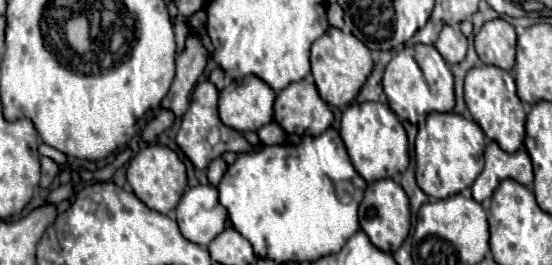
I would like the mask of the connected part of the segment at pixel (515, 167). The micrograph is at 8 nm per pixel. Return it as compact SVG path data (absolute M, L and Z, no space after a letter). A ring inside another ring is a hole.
M489 142L485 148L485 168L477 176L473 184L473 198L477 202L483 202L485 198L493 196L493 190L503 180L517 180L523 186L533 184L533 166L531 158L525 148L517 150L515 154L503 152L497 142Z

